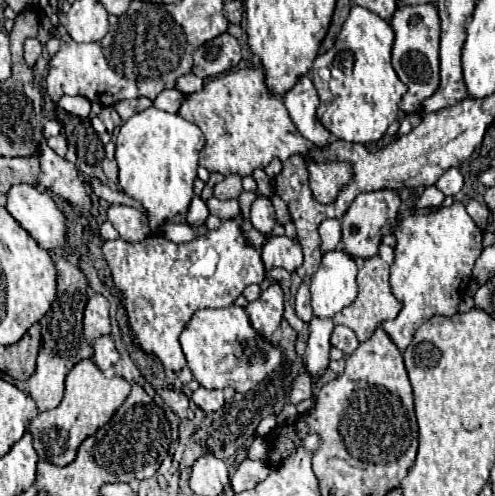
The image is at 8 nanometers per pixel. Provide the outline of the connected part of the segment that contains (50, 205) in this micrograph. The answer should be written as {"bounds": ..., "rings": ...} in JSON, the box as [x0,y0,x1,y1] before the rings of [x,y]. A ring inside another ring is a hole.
{"bounds":[6,184,66,252],"rings":[[[14,184],[8,190],[6,210],[48,252],[62,248],[66,226],[64,214],[54,200],[30,184]]]}

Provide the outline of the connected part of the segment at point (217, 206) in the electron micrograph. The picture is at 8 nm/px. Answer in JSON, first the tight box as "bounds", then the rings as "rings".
{"bounds":[206,198,240,220],"rings":[[[210,198],[206,202],[210,214],[218,216],[220,220],[228,220],[228,218],[234,218],[236,214],[240,214],[240,206],[238,206],[238,200],[218,200],[218,198]]]}

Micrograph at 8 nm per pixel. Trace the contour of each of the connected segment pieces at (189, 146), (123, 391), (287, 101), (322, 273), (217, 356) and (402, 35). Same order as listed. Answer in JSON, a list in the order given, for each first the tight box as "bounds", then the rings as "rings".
[{"bounds":[116,108,204,228],"rings":[[[148,108],[120,128],[116,138],[118,182],[122,190],[142,202],[148,210],[152,228],[162,226],[166,220],[182,214],[192,200],[192,184],[196,180],[198,152],[204,144],[200,128],[178,114],[168,114],[158,108]]]},{"bounds":[28,360,130,466],"rings":[[[92,360],[78,362],[66,376],[66,392],[60,406],[48,412],[40,412],[28,428],[34,436],[34,448],[40,460],[48,460],[56,466],[70,464],[76,458],[78,446],[112,418],[128,394],[130,384],[122,376],[106,378]]]},{"bounds":[282,74,330,148],"rings":[[[304,74],[296,80],[296,84],[286,92],[282,102],[284,102],[286,110],[290,112],[290,118],[296,124],[296,128],[300,130],[300,134],[304,134],[304,138],[308,138],[312,144],[316,144],[320,148],[328,144],[330,132],[316,118],[318,92],[308,74]]]},{"bounds":[312,252,356,320],"rings":[[[328,252],[312,276],[312,310],[320,320],[334,318],[356,300],[356,262],[346,252]]]},{"bounds":[180,304,284,392],"rings":[[[236,304],[228,308],[198,310],[180,334],[180,346],[194,378],[208,390],[224,390],[226,386],[232,386],[236,392],[250,392],[284,360],[282,346],[258,336],[246,310]]]},{"bounds":[390,4,440,114],"rings":[[[418,4],[418,6],[404,6],[394,12],[390,26],[396,34],[394,48],[392,48],[392,66],[398,78],[406,84],[408,92],[400,102],[400,110],[404,114],[416,114],[422,110],[422,100],[430,98],[440,84],[440,70],[438,70],[438,44],[440,44],[440,18],[434,4]]]}]

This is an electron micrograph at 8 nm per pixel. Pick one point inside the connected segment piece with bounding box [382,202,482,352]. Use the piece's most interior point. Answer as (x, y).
(434, 256)

